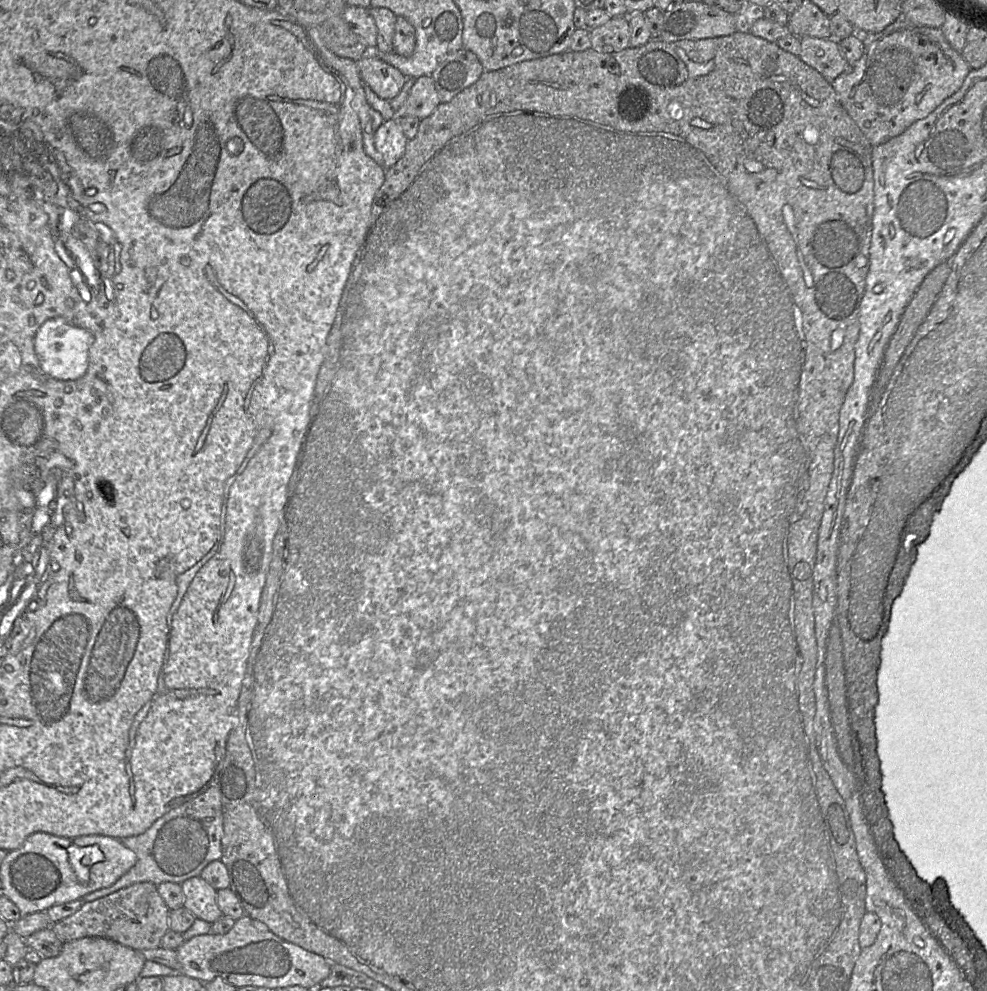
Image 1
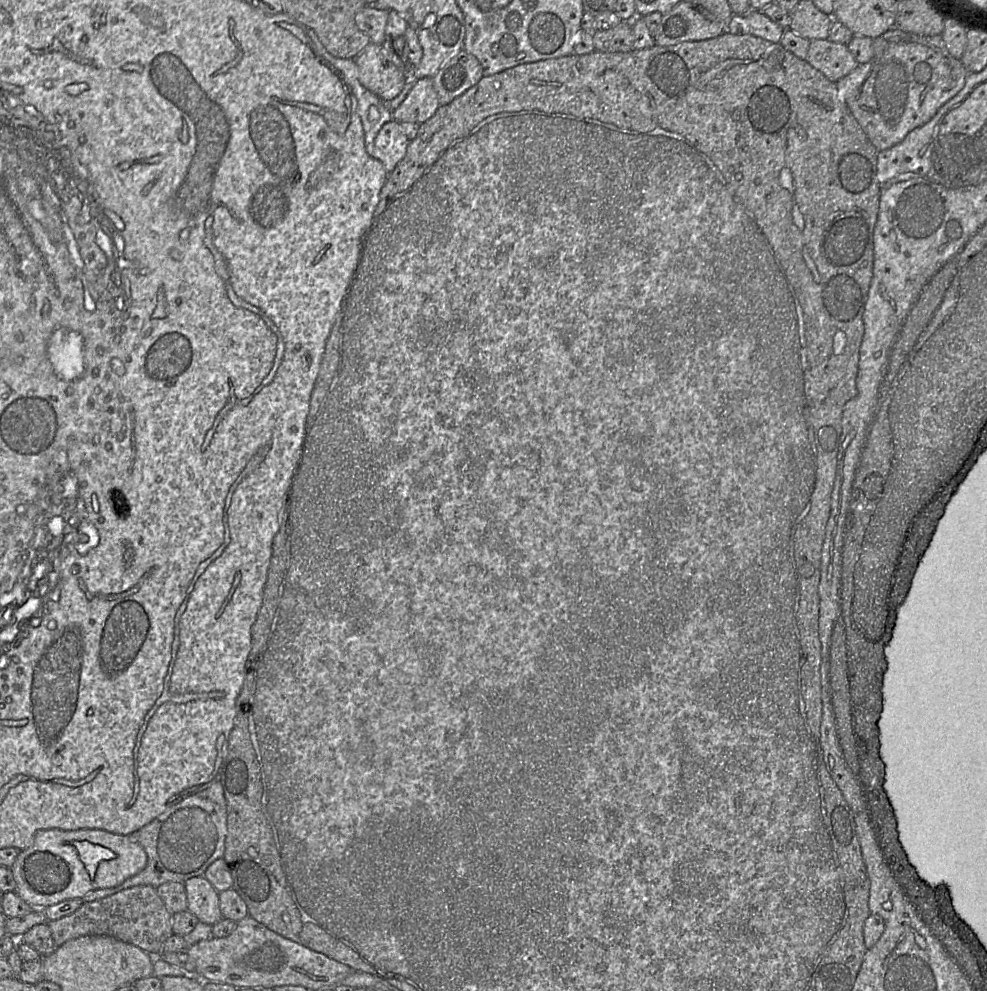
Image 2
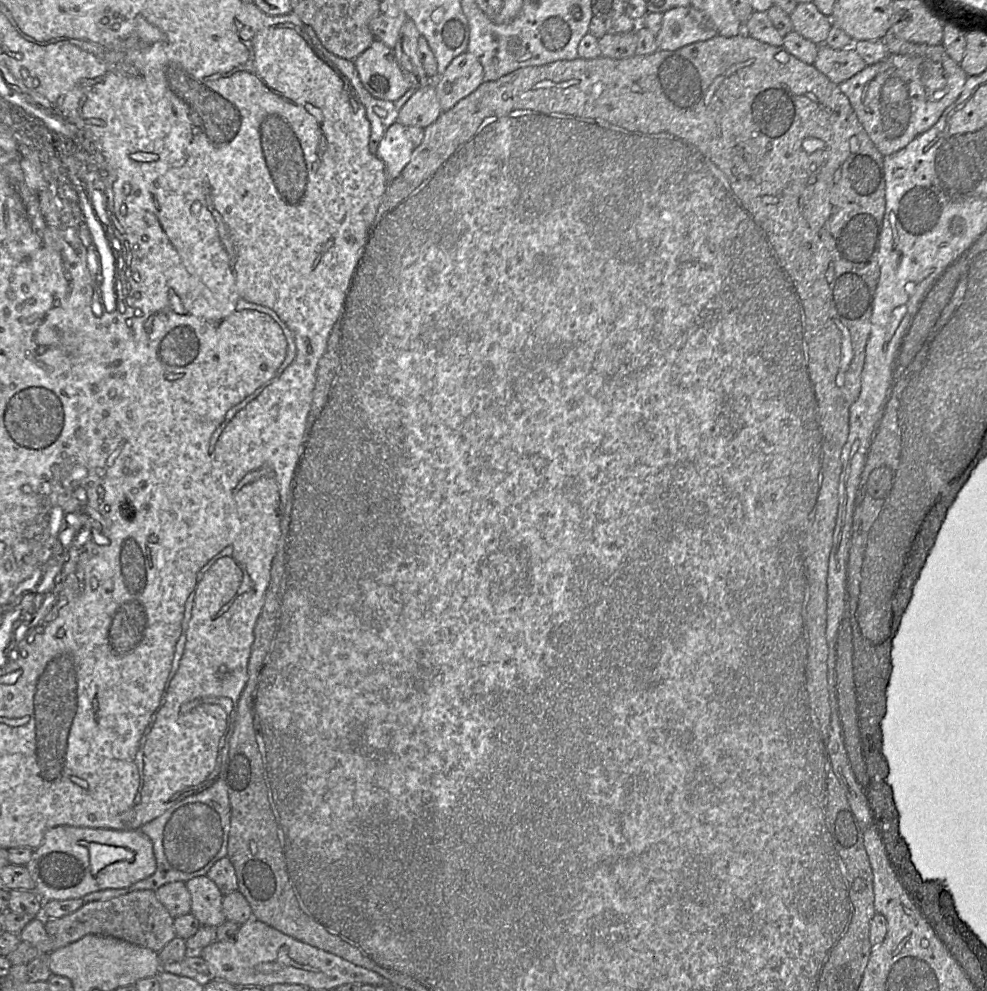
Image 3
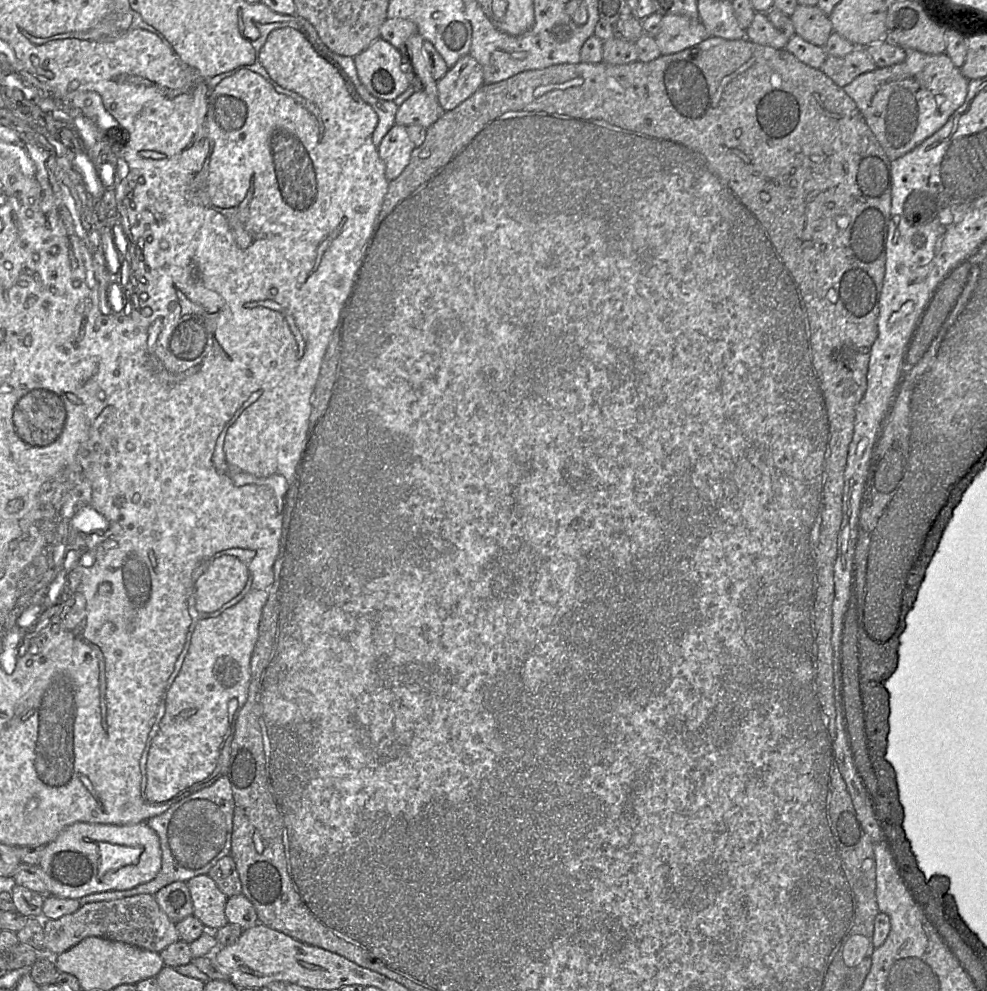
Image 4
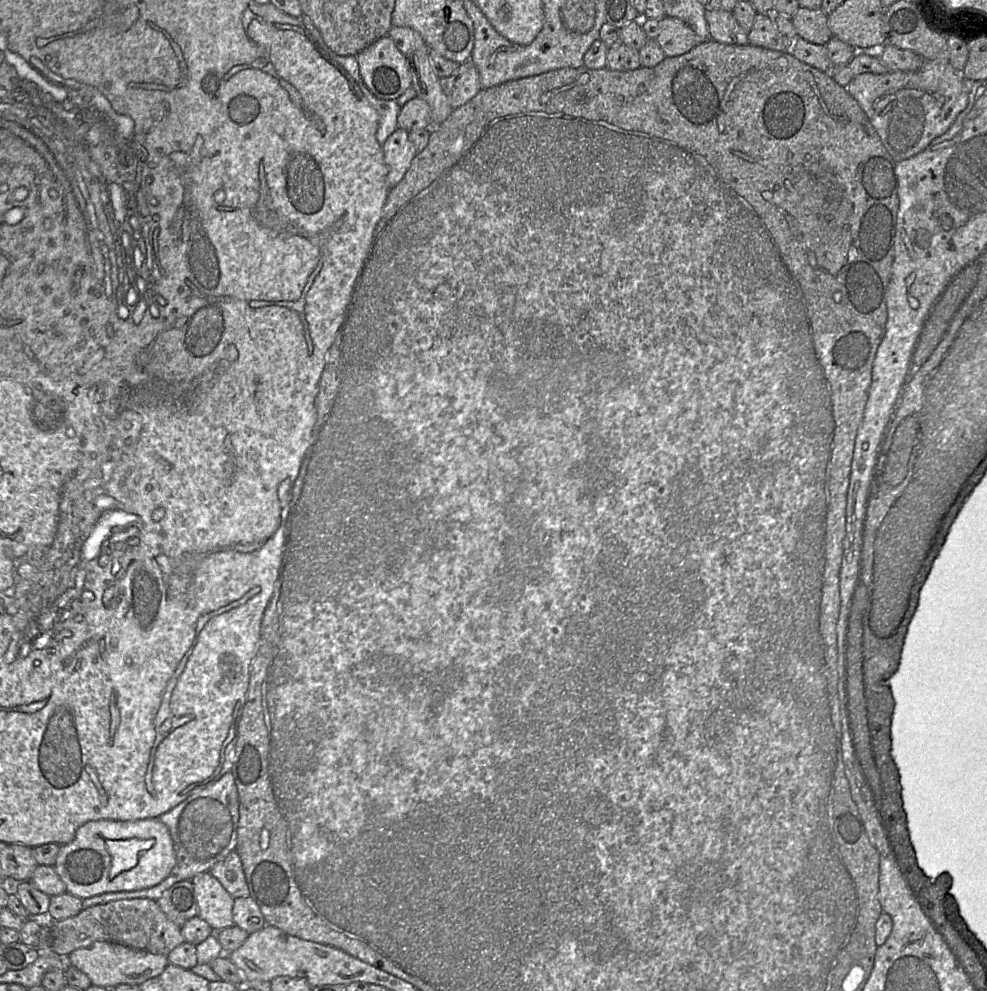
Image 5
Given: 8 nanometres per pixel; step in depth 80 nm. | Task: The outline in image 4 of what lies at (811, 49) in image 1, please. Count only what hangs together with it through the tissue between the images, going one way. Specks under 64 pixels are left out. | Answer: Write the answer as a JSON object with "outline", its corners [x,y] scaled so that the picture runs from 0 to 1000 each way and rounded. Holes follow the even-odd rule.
{"outline":[[[868,48],[855,58],[838,57],[831,71],[852,89],[870,76],[887,71],[889,66],[876,48]]]}

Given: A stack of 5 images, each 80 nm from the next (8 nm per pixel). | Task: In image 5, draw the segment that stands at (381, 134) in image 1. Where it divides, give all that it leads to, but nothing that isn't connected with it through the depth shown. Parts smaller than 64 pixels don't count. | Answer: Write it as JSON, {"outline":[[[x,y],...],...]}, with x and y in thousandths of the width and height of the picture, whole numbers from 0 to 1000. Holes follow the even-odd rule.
{"outline":[[[402,129],[387,146],[389,163],[392,169],[391,181],[394,189],[400,188],[410,177],[422,154],[410,130]]]}

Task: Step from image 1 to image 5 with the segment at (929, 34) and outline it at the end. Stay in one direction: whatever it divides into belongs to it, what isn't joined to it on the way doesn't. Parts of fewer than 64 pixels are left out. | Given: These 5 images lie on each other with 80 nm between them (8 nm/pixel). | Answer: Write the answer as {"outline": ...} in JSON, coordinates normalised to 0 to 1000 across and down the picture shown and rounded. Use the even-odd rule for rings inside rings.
{"outline":[[[936,61],[929,72],[874,74],[857,87],[888,131],[902,158],[911,163],[933,152],[955,136],[979,109],[982,84],[961,62]]]}

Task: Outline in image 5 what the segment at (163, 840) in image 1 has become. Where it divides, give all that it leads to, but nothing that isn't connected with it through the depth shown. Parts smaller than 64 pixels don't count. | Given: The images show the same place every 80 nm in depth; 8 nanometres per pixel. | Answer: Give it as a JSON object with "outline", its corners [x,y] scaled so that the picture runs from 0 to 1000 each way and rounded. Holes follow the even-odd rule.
{"outline":[[[228,780],[220,788],[195,800],[159,826],[168,832],[175,850],[178,872],[172,882],[152,896],[108,900],[86,906],[83,908],[84,917],[117,908],[151,906],[159,909],[165,900],[177,891],[194,888],[198,883],[212,879],[217,872],[237,859],[240,852],[242,805],[236,781]]]}

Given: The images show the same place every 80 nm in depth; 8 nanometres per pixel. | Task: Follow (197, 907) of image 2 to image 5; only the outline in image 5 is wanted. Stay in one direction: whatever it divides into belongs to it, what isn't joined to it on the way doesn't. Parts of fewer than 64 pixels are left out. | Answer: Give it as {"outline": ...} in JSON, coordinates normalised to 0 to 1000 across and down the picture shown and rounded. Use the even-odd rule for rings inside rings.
{"outline":[[[213,880],[198,883],[194,890],[201,912],[201,925],[209,929],[216,941],[237,933],[237,906]]]}

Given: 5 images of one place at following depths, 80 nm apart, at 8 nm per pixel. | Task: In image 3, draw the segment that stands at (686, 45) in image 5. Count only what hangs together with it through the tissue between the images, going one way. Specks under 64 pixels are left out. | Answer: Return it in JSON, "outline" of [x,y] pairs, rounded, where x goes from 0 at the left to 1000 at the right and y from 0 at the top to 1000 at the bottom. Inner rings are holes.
{"outline":[[[702,6],[682,8],[672,14],[671,27],[664,36],[668,50],[683,51],[695,45],[715,41],[727,35],[720,18]]]}

